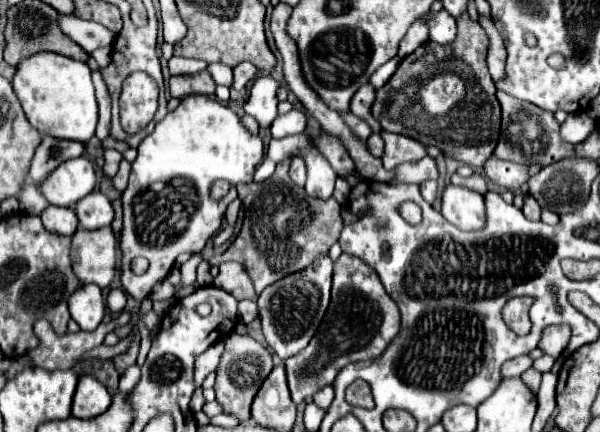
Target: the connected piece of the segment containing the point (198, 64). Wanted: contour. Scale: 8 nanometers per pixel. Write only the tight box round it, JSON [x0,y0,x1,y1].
[169,56,207,74]

